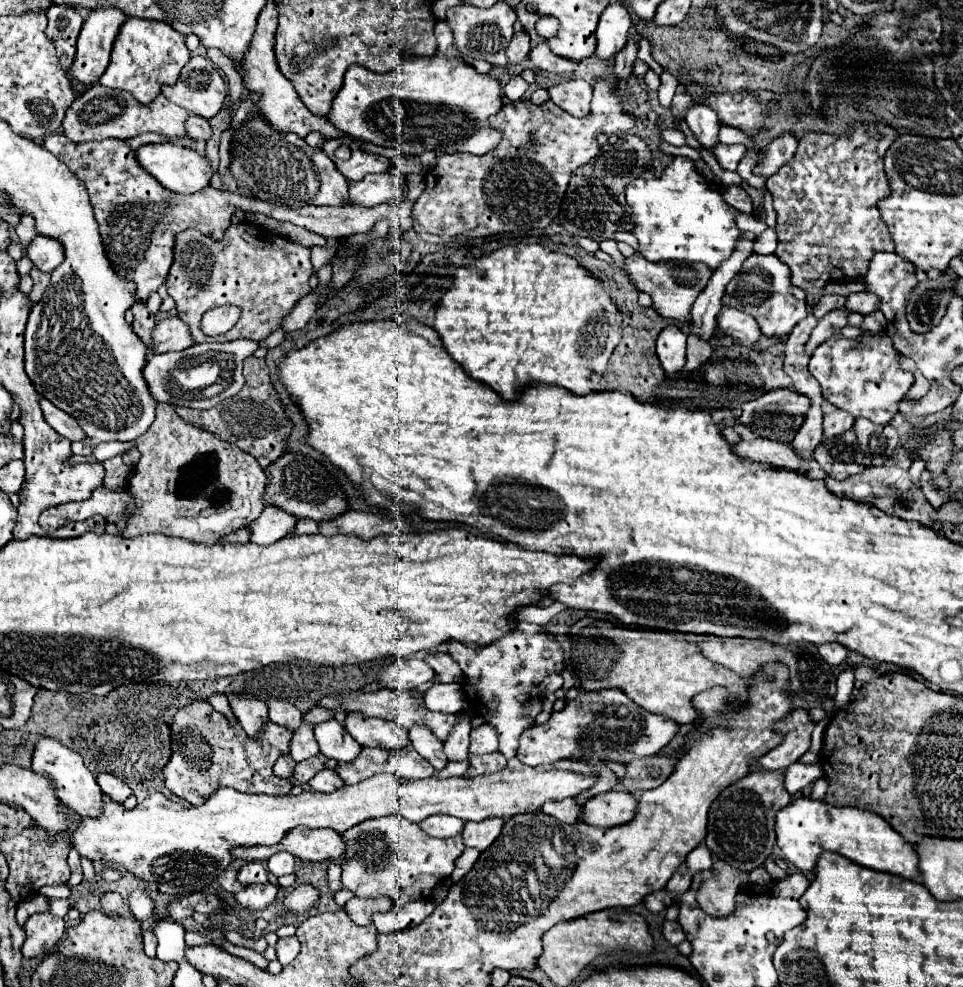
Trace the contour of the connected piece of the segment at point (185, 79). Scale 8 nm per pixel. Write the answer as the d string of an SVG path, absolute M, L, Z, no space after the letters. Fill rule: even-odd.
M193 56L181 70L177 84L163 86L161 92L167 100L175 102L187 112L209 120L221 110L227 96L227 86L207 58Z

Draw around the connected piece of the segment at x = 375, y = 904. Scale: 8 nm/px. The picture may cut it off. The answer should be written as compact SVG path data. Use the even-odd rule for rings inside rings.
M351 898L345 904L345 912L349 918L359 924L359 926L371 926L371 916L377 912L389 912L391 910L391 900L379 898L379 900L363 900L363 898Z

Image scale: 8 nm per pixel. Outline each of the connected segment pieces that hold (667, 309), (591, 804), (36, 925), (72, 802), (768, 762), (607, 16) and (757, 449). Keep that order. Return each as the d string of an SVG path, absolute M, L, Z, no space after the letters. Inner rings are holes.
M635 252L631 258L625 258L625 274L631 278L631 284L639 292L647 292L653 298L653 306L661 316L675 318L681 322L687 322L687 316L691 312L691 304L695 302L695 296L705 288L711 270L703 268L703 264L679 264L679 262L649 262L639 252Z
M605 792L589 798L581 806L581 820L597 828L613 828L627 824L635 816L637 798L631 792Z
M43 912L43 914L33 914L25 922L23 930L27 934L21 948L23 958L37 958L45 956L47 952L53 950L53 946L57 946L57 942L65 934L65 922L63 918Z
M41 736L35 744L33 750L33 758L31 758L31 768L35 772L43 772L49 774L55 780L55 788L59 788L59 794L63 796L63 802L71 808L77 810L81 816L99 816L99 808L101 808L101 788L95 780L95 774L85 766L83 756L75 750L71 750L69 746L61 744L55 738L49 736Z
M803 708L795 710L791 716L793 718L789 722L779 724L779 728L783 728L783 732L787 732L785 740L759 758L759 764L763 768L785 770L787 766L797 762L809 750L809 746L811 746L811 732L815 728L815 722L811 720L809 712L803 710Z
M609 4L599 18L595 56L599 56L601 60L613 58L627 44L629 26L631 26L631 14L627 6Z
M755 440L755 442L737 442L731 444L735 456L751 462L763 462L773 468L787 468L787 470L801 470L801 458L793 452L793 448L785 446L783 442L775 440Z

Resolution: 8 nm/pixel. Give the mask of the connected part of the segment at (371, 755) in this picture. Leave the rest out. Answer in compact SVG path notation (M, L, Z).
M363 748L361 754L351 762L339 762L335 768L337 776L345 784L359 784L379 772L389 772L401 778L429 778L433 776L433 766L413 748L381 750Z

